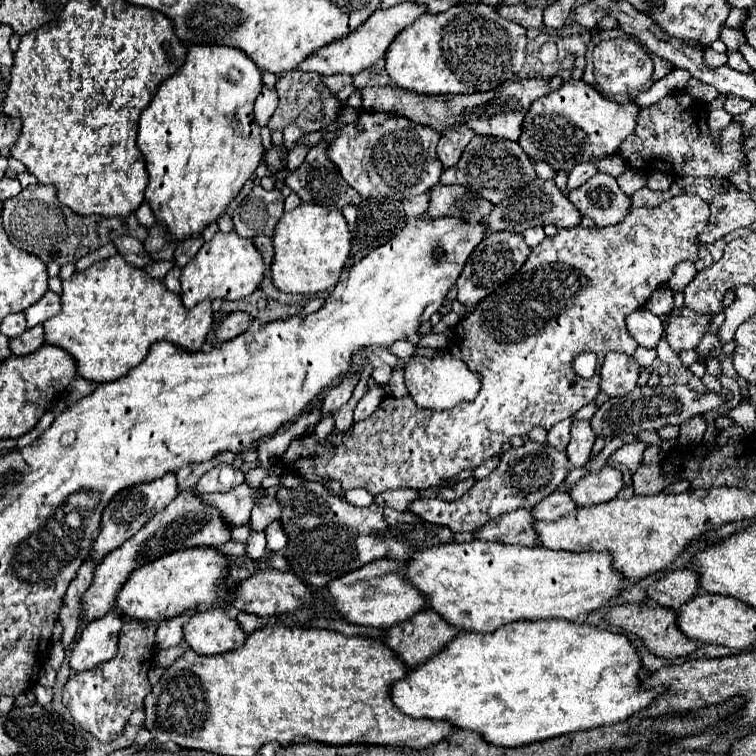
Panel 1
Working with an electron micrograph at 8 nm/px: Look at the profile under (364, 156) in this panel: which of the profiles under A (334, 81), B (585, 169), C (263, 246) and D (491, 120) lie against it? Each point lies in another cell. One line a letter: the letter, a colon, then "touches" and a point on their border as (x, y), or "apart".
A: apart
B: apart
C: apart
D: touches (406, 117)

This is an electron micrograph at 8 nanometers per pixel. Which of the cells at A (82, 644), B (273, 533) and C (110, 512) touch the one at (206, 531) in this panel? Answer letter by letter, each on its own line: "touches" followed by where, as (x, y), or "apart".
A: touches (100, 616)
B: apart
C: touches (139, 529)

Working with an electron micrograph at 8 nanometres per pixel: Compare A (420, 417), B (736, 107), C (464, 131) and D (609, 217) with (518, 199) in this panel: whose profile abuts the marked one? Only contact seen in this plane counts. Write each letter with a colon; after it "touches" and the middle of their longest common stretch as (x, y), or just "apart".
A: touches (568, 227)
B: apart
C: apart
D: touches (573, 204)

